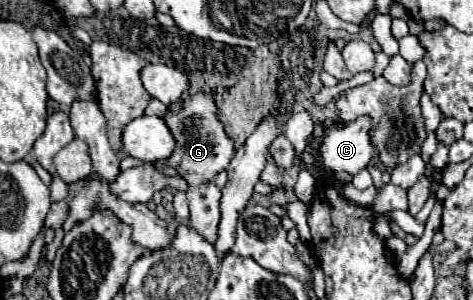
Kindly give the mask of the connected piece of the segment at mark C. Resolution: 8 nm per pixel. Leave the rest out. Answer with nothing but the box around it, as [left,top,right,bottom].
[319,115,377,173]

